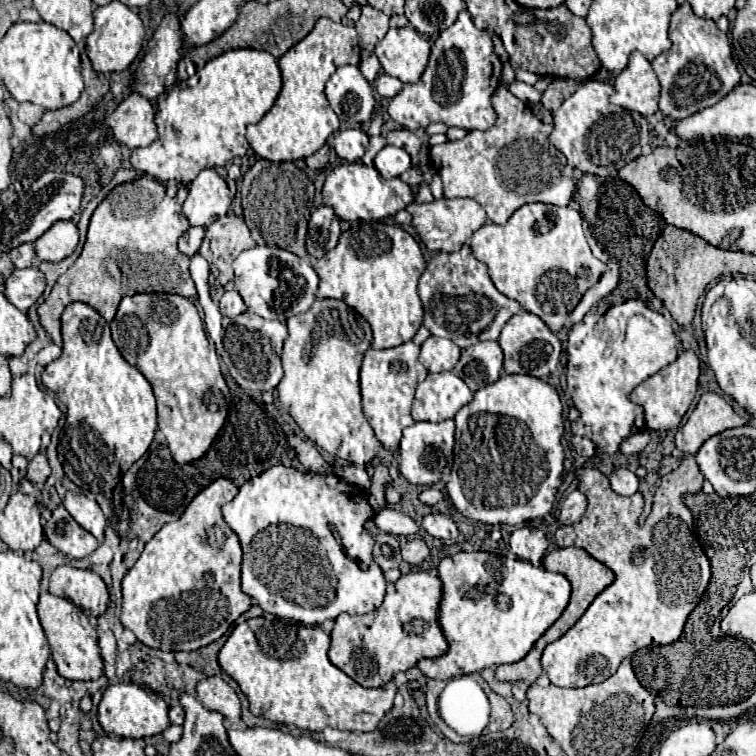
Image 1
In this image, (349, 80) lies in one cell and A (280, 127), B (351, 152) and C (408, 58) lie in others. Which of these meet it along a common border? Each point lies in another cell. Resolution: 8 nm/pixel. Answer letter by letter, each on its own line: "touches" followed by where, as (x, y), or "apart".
A: touches (327, 98)
B: touches (349, 127)
C: apart

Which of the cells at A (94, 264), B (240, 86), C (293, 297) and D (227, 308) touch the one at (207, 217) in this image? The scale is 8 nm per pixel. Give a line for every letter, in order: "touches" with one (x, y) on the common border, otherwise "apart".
A: touches (183, 210)
B: touches (199, 172)
C: apart
D: apart

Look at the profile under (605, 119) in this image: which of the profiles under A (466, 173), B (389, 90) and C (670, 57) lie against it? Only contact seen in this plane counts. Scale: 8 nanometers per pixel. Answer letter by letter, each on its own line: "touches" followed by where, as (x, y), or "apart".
A: touches (549, 136)
B: apart
C: apart

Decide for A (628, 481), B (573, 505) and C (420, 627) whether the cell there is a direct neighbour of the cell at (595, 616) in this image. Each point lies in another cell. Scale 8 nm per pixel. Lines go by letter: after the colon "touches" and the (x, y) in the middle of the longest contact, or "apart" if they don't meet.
A: touches (615, 491)
B: touches (585, 508)
C: apart

